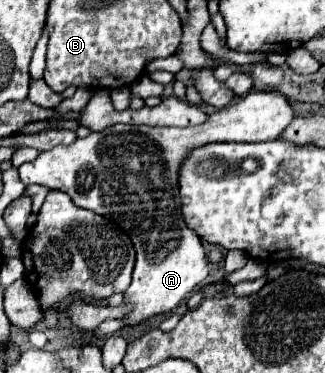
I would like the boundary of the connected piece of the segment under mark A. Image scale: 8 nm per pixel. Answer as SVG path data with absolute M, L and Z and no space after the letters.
M250 91L248 95L236 99L232 105L218 109L208 115L208 119L200 125L192 127L150 127L150 125L110 125L102 131L94 131L88 137L76 139L72 145L58 145L54 149L42 151L34 161L18 167L20 181L24 185L44 185L48 189L64 191L72 197L78 207L90 209L94 213L104 215L106 219L120 225L132 239L136 249L136 267L132 273L132 283L124 293L124 303L130 305L130 313L126 313L120 321L126 327L140 325L156 315L170 313L176 309L196 285L204 281L208 275L208 259L202 247L200 237L186 225L180 203L180 169L184 159L198 147L210 143L260 143L278 139L280 133L294 119L294 111L288 99L278 91Z

